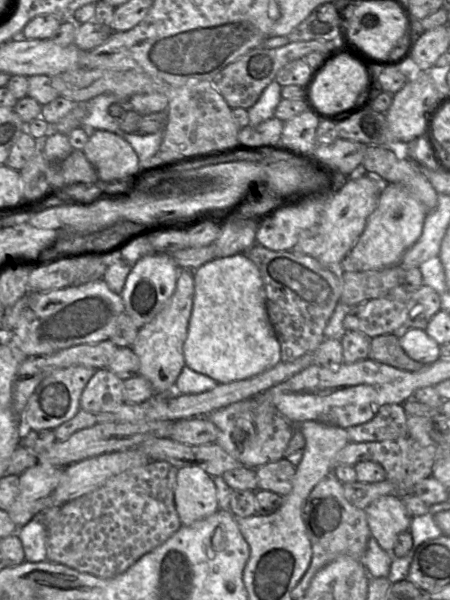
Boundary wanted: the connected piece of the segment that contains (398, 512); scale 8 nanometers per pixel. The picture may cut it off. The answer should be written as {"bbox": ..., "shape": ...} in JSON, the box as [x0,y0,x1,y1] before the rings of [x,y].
{"bbox":[365,495,412,555],"shape":[[[384,495],[365,509],[367,522],[380,547],[392,555],[400,533],[409,530],[412,516],[398,496]]]}

